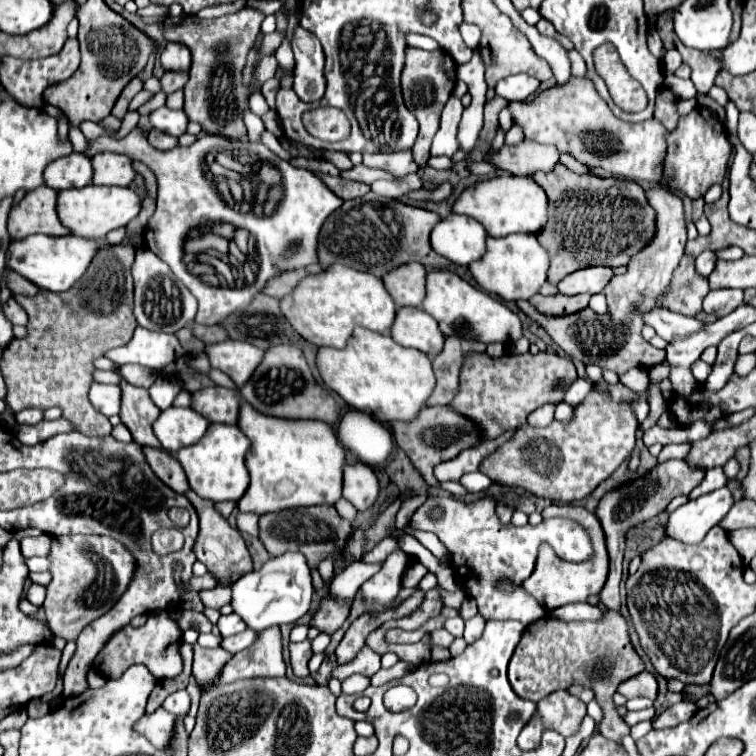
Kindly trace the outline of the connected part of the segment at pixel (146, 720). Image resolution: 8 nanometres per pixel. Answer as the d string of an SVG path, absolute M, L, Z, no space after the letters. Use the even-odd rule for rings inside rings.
M159 707L155 713L143 715L135 723L135 731L141 733L141 735L145 735L157 749L163 749L163 747L169 745L169 741L173 737L175 719L177 719L175 715L171 715L163 707Z

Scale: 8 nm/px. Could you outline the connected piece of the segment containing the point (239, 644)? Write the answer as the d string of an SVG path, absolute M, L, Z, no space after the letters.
M245 629L243 633L237 633L237 635L233 635L233 637L225 637L225 639L221 641L221 647L223 647L225 651L229 651L231 655L235 655L235 653L247 649L255 639L257 639L257 633L255 633L253 629Z

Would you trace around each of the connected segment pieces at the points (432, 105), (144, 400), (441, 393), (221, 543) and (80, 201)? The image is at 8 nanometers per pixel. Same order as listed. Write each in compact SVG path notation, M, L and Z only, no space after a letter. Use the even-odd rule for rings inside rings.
M417 47L405 49L405 67L401 71L401 93L403 93L405 105L419 121L419 137L411 151L413 161L417 163L419 169L427 167L431 139L437 133L441 111L443 111L447 99L451 97L455 83L457 83L457 63L453 61L453 57L449 53L445 53L443 49L437 49L437 51L423 51Z
M121 377L121 411L119 417L121 421L127 425L127 429L131 431L133 439L141 445L151 445L151 447L161 447L157 437L153 435L153 421L159 417L159 407L155 407L149 399L147 389L135 387L131 383L127 383Z
M449 337L445 341L443 351L433 359L433 373L435 373L435 389L433 395L425 401L427 407L431 405L449 405L459 389L459 369L463 359L469 351L483 353L485 343L473 343L473 339L457 339Z
M187 491L187 499L193 503L193 507L197 509L197 515L199 515L199 537L197 537L197 543L195 543L193 551L195 551L197 559L209 569L209 573L213 573L213 575L217 575L217 579L221 579L219 585L231 587L233 585L231 577L235 573L245 575L245 573L253 571L253 561L251 561L251 555L245 547L245 541L243 541L241 533L237 529L231 529L227 519L223 519L215 511L213 501L207 501L207 499L199 497L195 491Z
M87 185L83 189L65 189L57 193L57 215L69 233L85 239L103 239L109 231L125 227L141 209L141 199L129 187L99 187Z

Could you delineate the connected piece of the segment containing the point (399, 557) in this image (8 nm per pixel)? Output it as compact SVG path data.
M400 550L389 555L389 559L385 559L385 565L381 567L381 571L375 573L371 579L367 579L361 585L365 599L391 603L401 589L403 573L412 560L412 556Z

